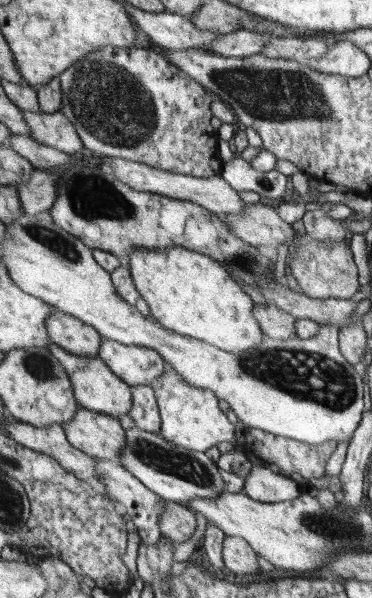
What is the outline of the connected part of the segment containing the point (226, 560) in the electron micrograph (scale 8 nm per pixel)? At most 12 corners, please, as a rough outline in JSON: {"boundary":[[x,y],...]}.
{"boundary":[[244,538],[222,540],[222,564],[236,576],[258,574]]}

